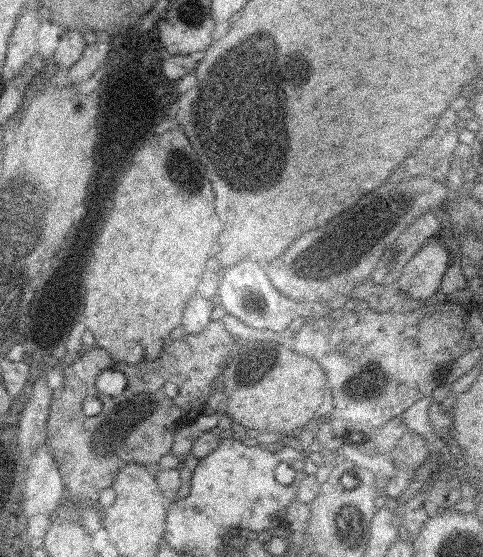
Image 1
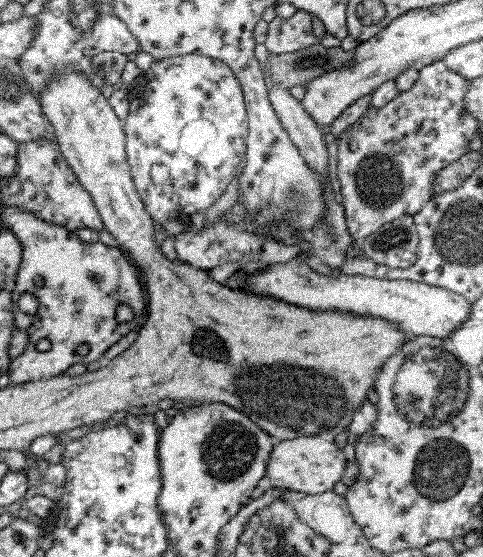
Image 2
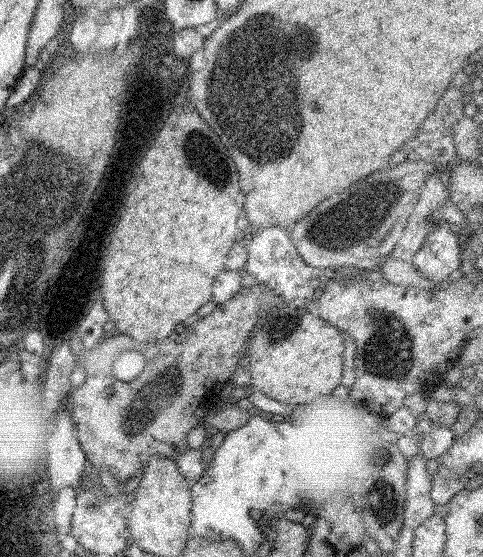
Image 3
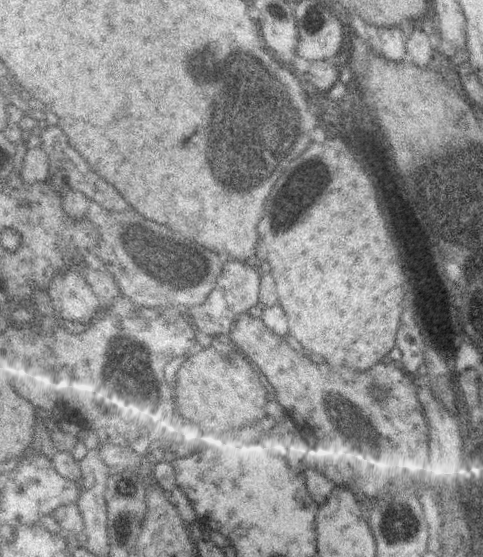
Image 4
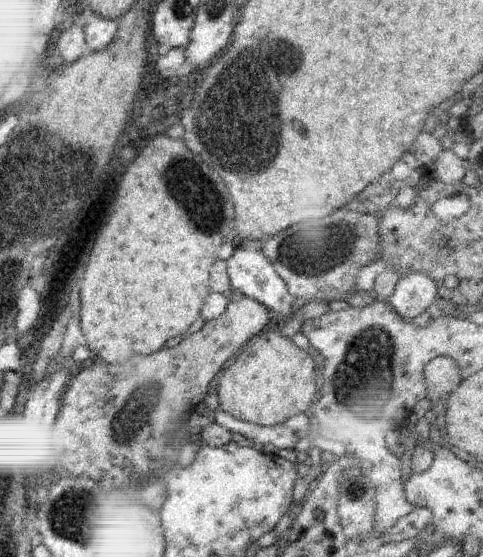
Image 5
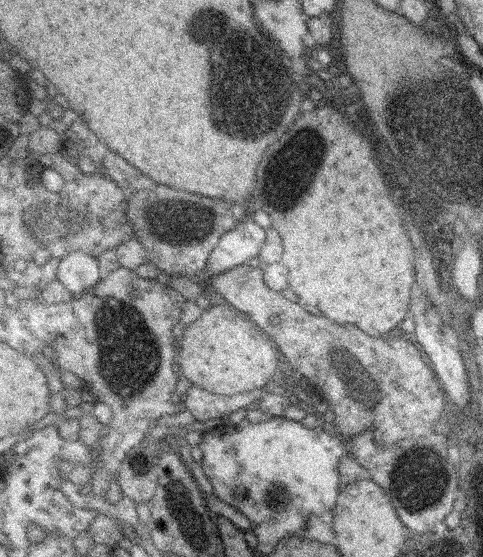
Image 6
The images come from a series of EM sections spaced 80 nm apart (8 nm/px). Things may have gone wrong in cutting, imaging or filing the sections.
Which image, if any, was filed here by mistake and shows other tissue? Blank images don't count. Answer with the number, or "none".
2

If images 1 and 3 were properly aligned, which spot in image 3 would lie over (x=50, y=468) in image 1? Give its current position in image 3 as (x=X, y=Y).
(x=74, y=458)

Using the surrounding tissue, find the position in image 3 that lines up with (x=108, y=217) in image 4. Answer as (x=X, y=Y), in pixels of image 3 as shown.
(x=395, y=183)

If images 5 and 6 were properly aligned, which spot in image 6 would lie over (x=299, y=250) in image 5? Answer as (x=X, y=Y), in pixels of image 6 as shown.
(x=190, y=224)

